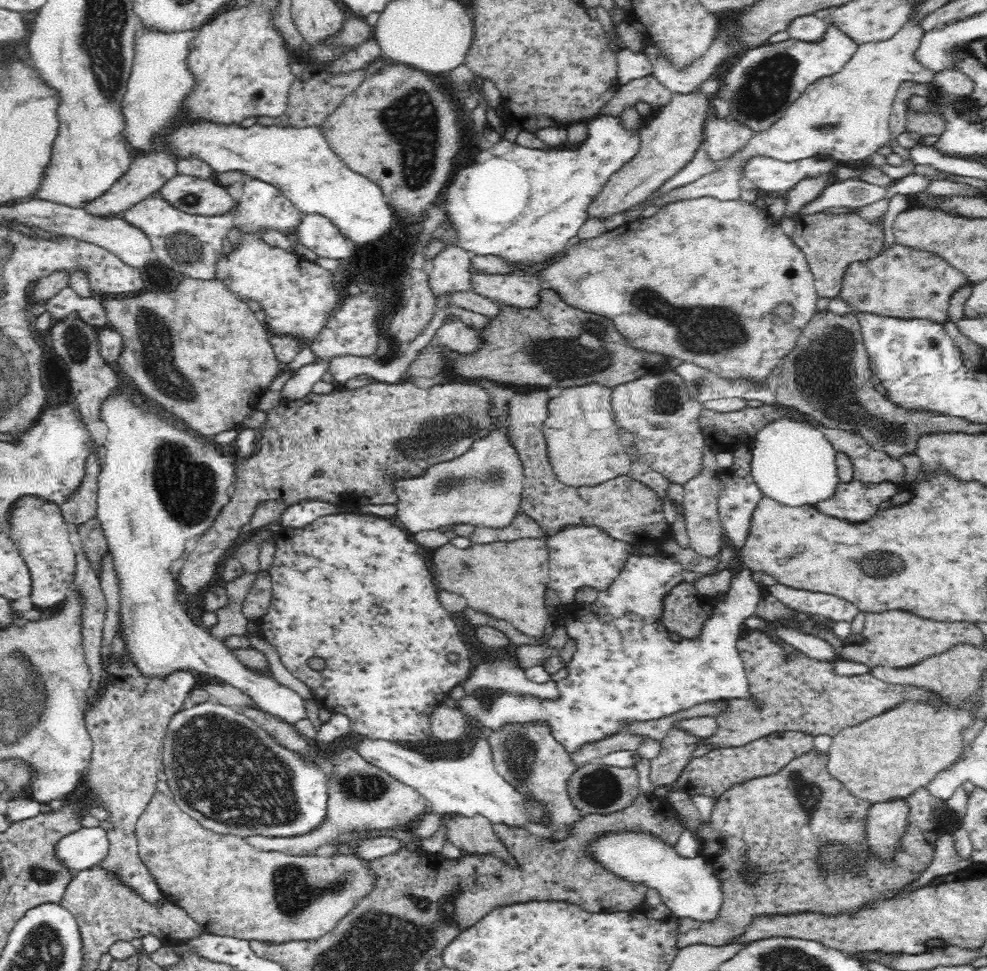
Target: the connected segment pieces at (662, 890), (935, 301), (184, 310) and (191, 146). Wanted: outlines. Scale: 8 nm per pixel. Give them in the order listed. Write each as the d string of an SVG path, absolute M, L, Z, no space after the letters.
M641 828L604 829L593 832L584 842L578 860L590 861L628 886L654 890L675 918L712 920L716 916L722 900L720 883L713 868L701 857L682 856L670 840Z
M895 243L890 248L883 248L876 259L868 260L866 263L857 263L850 267L847 278L844 279L844 302L849 304L853 312L875 312L876 314L900 319L915 317L916 319L926 319L942 324L946 321L945 308L950 293L962 281L967 280L968 278L963 273L950 267L943 260L926 252L918 252Z
M185 278L172 288L172 292L148 292L131 298L104 297L102 302L108 307L109 327L118 329L124 335L124 352L117 362L130 376L133 386L147 399L158 400L158 405L186 421L205 439L214 438L222 431L237 429L250 408L256 406L262 390L271 384L282 368L267 327L256 319L250 306L236 300L223 284L213 279Z
M200 124L198 127L184 128L176 132L174 145L179 157L194 153L206 160L212 170L222 172L227 170L241 170L249 177L256 177L272 184L287 198L293 207L303 216L315 214L323 216L338 230L344 240L352 246L368 246L398 230L403 222L390 199L386 200L383 188L375 180L363 173L354 172L328 148L324 137L317 131L317 127L290 128L278 126L252 125L244 128L234 124L231 127L214 127L212 124Z

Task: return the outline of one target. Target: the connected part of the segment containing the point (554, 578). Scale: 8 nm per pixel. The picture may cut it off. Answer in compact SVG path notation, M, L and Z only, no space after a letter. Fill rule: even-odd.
M588 527L566 529L546 540L550 567L548 588L557 592L566 607L575 604L585 589L606 592L618 578L628 550L626 543L612 540L603 532Z

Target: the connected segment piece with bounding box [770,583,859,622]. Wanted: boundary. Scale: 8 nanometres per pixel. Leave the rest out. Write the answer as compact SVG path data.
M779 583L770 586L770 591L790 608L814 615L826 622L838 622L839 620L852 622L859 612L855 604L832 594L796 590Z

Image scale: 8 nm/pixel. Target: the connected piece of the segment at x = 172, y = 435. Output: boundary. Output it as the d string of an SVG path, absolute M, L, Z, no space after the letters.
M117 397L114 402L110 402L108 406L104 406L104 420L108 422L108 440L106 440L106 456L104 458L104 463L100 467L100 476L98 476L98 498L97 498L97 519L101 526L101 531L103 532L106 548L108 550L108 556L112 558L112 568L114 568L114 576L118 580L118 624L116 624L116 636L118 640L122 642L124 646L125 658L128 663L133 667L137 668L137 673L145 679L148 680L166 680L169 676L178 674L178 672L189 672L190 674L200 674L200 676L217 676L222 678L224 682L234 685L242 691L252 695L254 700L256 700L257 708L262 711L266 711L283 721L294 724L297 720L306 717L304 709L304 700L300 695L296 694L294 691L282 686L273 678L268 678L267 676L260 676L259 674L254 674L249 670L246 670L240 661L236 659L236 656L232 652L228 652L228 649L222 644L222 641L216 638L209 630L204 630L200 626L194 624L190 612L186 610L186 603L182 602L181 592L182 588L178 584L178 574L172 570L172 564L176 560L181 560L186 557L186 544L196 540L198 536L202 536L208 532L208 528L214 524L220 512L227 506L228 502L231 500L231 493L233 491L233 485L235 484L235 468L234 461L237 459L233 455L224 455L224 448L216 448L216 444L211 444L208 441L196 441L192 437L174 430L172 427L166 426L159 422L159 420L152 419L151 416L144 416L137 412L135 408L129 406L128 401L124 397Z

